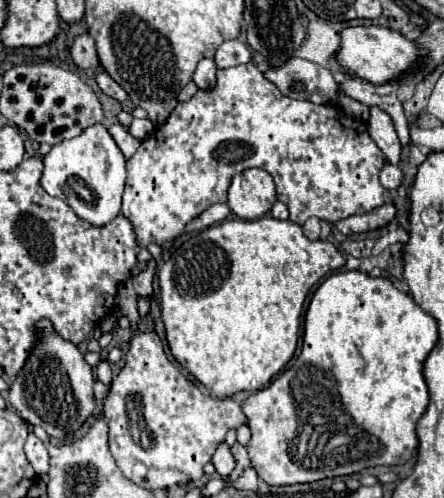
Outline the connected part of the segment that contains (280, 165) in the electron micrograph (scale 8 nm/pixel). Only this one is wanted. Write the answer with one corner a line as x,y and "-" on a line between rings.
240,64
218,70
212,90
198,90
188,102
178,102
168,120
148,134
136,154
126,160
128,178
122,196
122,214
132,222
140,248
152,242
162,246
178,238
186,224
206,208
216,202
226,202
232,176
248,168
262,168
272,174
278,200
288,206
292,222
304,224
310,216
316,216
334,224
392,200
390,192
378,180
384,162
386,156
368,136
364,122
348,118
338,106
318,106
282,96
254,64

